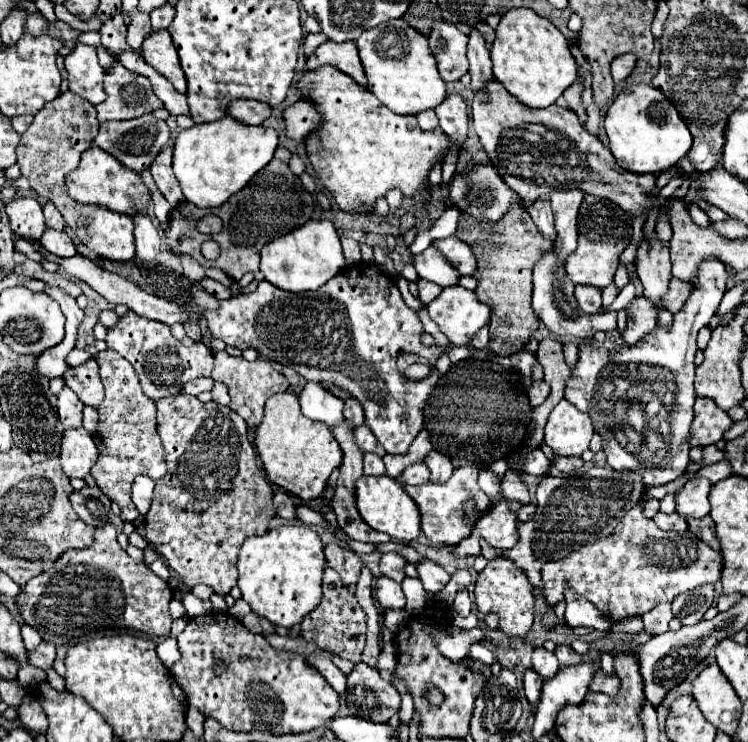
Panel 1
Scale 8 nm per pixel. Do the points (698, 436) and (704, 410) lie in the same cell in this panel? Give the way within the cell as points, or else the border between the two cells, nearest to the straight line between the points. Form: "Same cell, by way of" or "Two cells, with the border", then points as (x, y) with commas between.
Same cell, by way of (695, 430)

